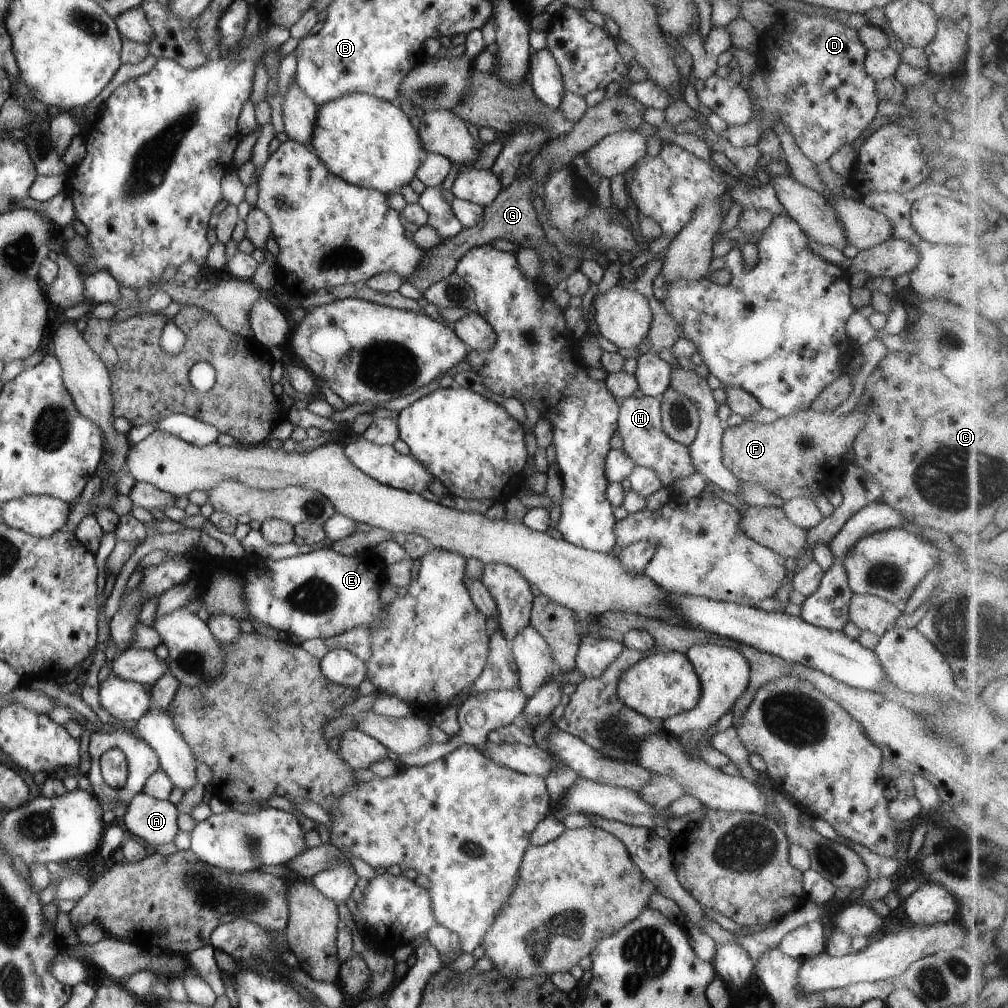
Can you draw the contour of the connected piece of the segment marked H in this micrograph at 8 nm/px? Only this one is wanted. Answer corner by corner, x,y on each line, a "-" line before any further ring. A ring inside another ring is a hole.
644,395
641,398
634,396
626,398
619,405
617,429
623,438
623,449
628,456
631,456
637,465
654,469
660,475
666,488
671,490
674,480
690,476
695,473
695,468
688,447
677,443
666,434
661,417
662,402
662,396

